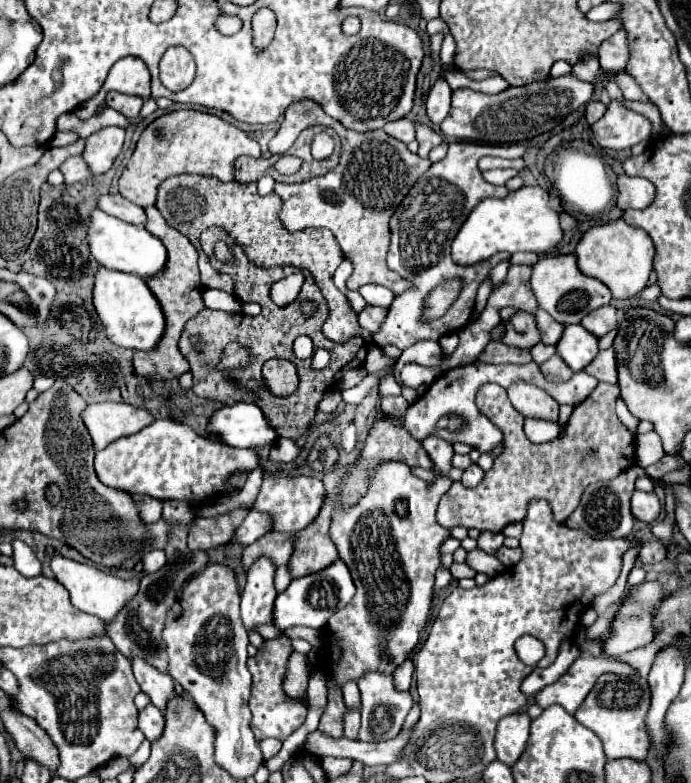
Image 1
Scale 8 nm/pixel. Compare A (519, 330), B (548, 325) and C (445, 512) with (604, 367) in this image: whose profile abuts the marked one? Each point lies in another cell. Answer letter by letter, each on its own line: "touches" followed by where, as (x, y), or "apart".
A: apart
B: apart
C: touches (608, 382)

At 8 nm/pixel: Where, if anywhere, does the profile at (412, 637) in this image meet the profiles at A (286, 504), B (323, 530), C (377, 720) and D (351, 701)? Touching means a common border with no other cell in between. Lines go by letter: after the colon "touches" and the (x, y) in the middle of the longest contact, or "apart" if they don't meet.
A: touches (323, 486)
B: touches (330, 525)
C: touches (374, 671)
D: touches (348, 681)

